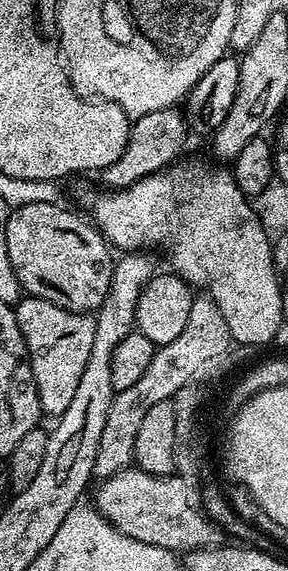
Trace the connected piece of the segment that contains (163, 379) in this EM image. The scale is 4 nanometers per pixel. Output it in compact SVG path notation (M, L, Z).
M193 298L186 329L182 329L182 333L178 333L174 341L163 344L156 350L146 373L142 373L142 377L138 377L138 381L130 385L130 389L117 391L112 398L110 413L106 413L106 425L102 428L102 438L98 440L98 457L94 457L93 476L103 481L133 466L134 441L138 441L138 428L150 407L158 402L171 400L194 370L205 364L205 360L226 354L233 343L230 329L213 299Z

